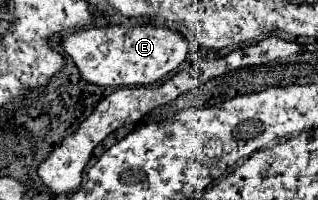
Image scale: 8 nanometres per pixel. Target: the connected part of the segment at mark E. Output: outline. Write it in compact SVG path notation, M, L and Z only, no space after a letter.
M93 26L61 38L83 80L95 86L149 86L173 72L189 52L187 40L165 26Z

